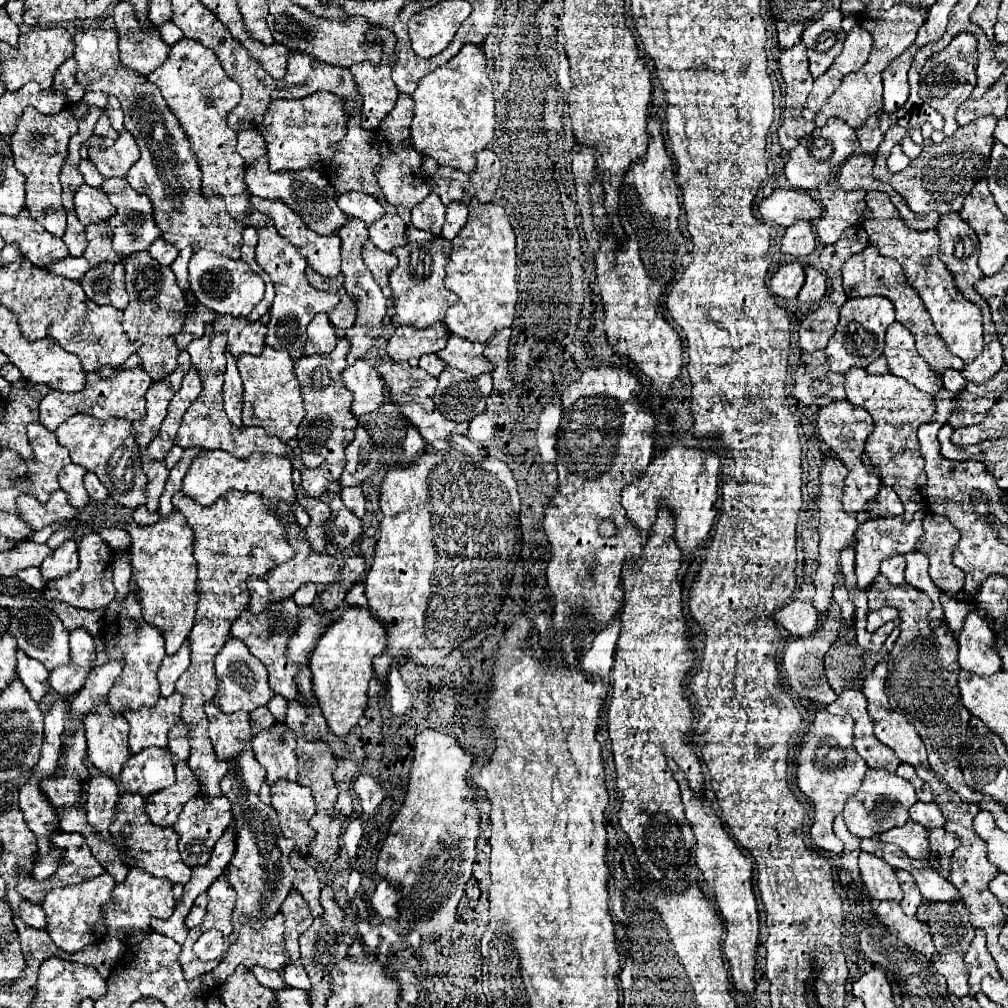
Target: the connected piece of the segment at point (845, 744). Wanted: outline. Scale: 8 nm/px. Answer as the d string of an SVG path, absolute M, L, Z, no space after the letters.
M822 708L816 712L810 730L804 734L800 742L796 784L810 800L814 800L814 824L810 828L810 834L816 846L824 850L826 846L830 846L830 842L834 842L832 836L834 816L842 812L846 798L858 790L864 772L868 770L866 762L856 754L852 746L852 734L854 734L854 720L850 716L834 716Z

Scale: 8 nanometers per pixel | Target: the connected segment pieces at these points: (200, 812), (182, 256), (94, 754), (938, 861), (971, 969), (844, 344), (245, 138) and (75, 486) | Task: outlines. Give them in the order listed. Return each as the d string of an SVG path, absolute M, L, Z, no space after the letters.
M198 796L190 798L184 806L184 810L180 812L178 820L174 822L174 832L180 836L178 840L178 850L180 850L180 858L184 860L184 864L188 864L190 868L194 866L204 866L212 854L214 844L218 842L218 838L224 834L226 826L232 822L232 812L230 812L230 800L220 796L220 798L212 798L212 800L202 800Z
M184 248L180 254L178 254L178 258L172 262L172 272L174 272L174 276L176 276L176 282L178 282L178 286L182 288L182 292L184 292L184 296L186 296L186 302L188 304L192 304L194 302L194 294L192 294L192 290L190 290L190 284L188 284L188 262L190 262L190 256L194 254L194 250L192 248Z
M104 702L96 716L84 718L88 760L106 776L120 774L128 752L128 722L122 716L114 716L110 704Z
M936 828L930 832L930 864L942 874L942 878L948 880L950 876L950 858L954 854L954 850L958 848L958 838L954 838L954 834L946 832L944 828Z
M976 930L976 936L964 956L968 974L970 974L970 986L972 992L980 992L980 980L984 976L992 976L992 978L1000 978L998 974L998 966L994 966L994 958L990 956L990 952L986 950L986 936L982 934L982 930Z
M868 296L868 298L848 298L840 310L840 322L836 326L836 334L830 338L826 346L826 360L832 372L846 374L852 366L866 368L884 350L884 334L888 326L894 322L894 306L888 298Z
M242 130L238 132L238 146L236 146L238 154L244 158L244 164L250 166L252 162L256 162L258 158L266 156L266 140L260 134L260 130Z
M68 464L62 468L62 474L58 474L58 482L62 490L70 494L70 504L78 510L82 510L90 502L84 488L84 474L86 474L86 468L78 464Z

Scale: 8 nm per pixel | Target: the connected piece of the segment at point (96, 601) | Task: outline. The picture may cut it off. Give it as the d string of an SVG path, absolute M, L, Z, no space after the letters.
M86 534L78 544L80 554L80 566L76 572L70 572L62 578L56 578L54 582L48 582L44 588L44 596L54 602L64 602L74 608L84 610L100 610L106 608L114 600L114 584L112 584L112 560L114 550L108 550L108 544L98 534Z

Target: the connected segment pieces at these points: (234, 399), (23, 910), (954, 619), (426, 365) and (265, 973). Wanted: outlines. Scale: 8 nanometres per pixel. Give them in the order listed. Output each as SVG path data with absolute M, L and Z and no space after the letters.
M226 352L226 372L224 372L224 408L230 418L230 422L238 428L244 428L242 424L242 380L236 368L236 358Z
M22 900L18 916L20 916L22 922L26 922L26 926L32 926L32 928L38 928L38 930L46 928L46 914L44 914L40 904L32 904L28 900Z
M946 594L940 596L940 602L942 602L944 612L946 612L946 626L950 628L950 632L952 632L954 636L958 636L958 632L962 630L962 622L964 622L966 614L968 614L970 610L976 610L976 608L972 608L970 602L956 602L956 600L952 600L952 598L946 596Z
M426 354L426 356L420 358L420 368L428 370L434 378L438 378L438 374L446 368L446 362L440 360L436 354Z
M252 966L250 970L252 970L254 978L256 978L262 986L274 988L274 990L286 988L286 984L282 982L282 974L280 974L278 970L266 970L266 968L262 968L262 966Z

